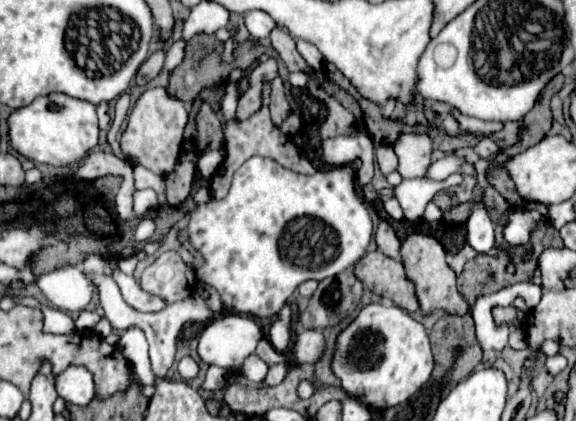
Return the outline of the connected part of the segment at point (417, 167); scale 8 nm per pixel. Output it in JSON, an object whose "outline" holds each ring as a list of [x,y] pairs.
{"outline":[[[400,134],[398,142],[392,144],[398,154],[398,172],[402,178],[422,178],[426,168],[430,166],[432,142],[428,136],[416,134]]]}

